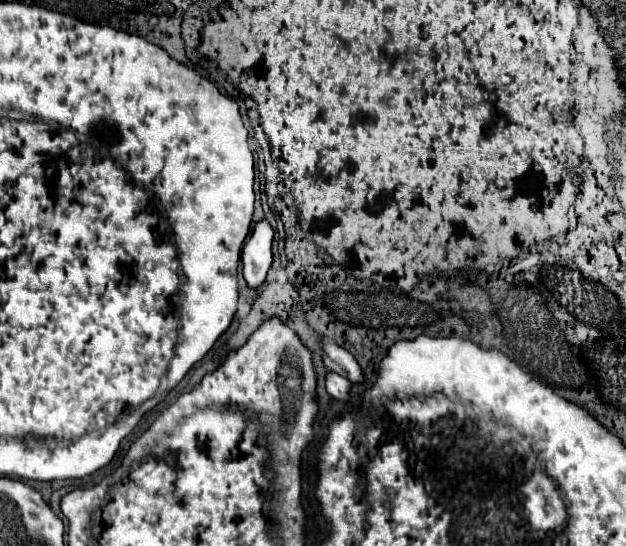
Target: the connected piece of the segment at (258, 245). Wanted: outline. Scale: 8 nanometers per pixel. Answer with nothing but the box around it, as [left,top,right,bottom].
[242,221,272,289]

